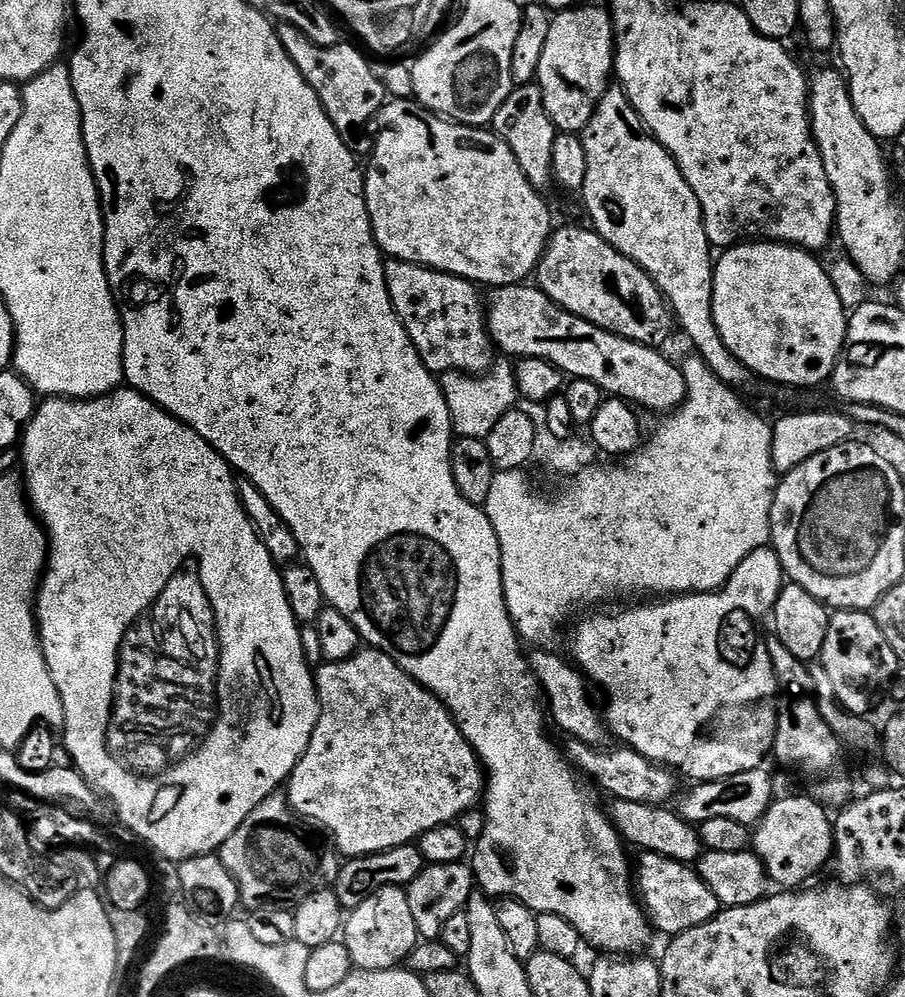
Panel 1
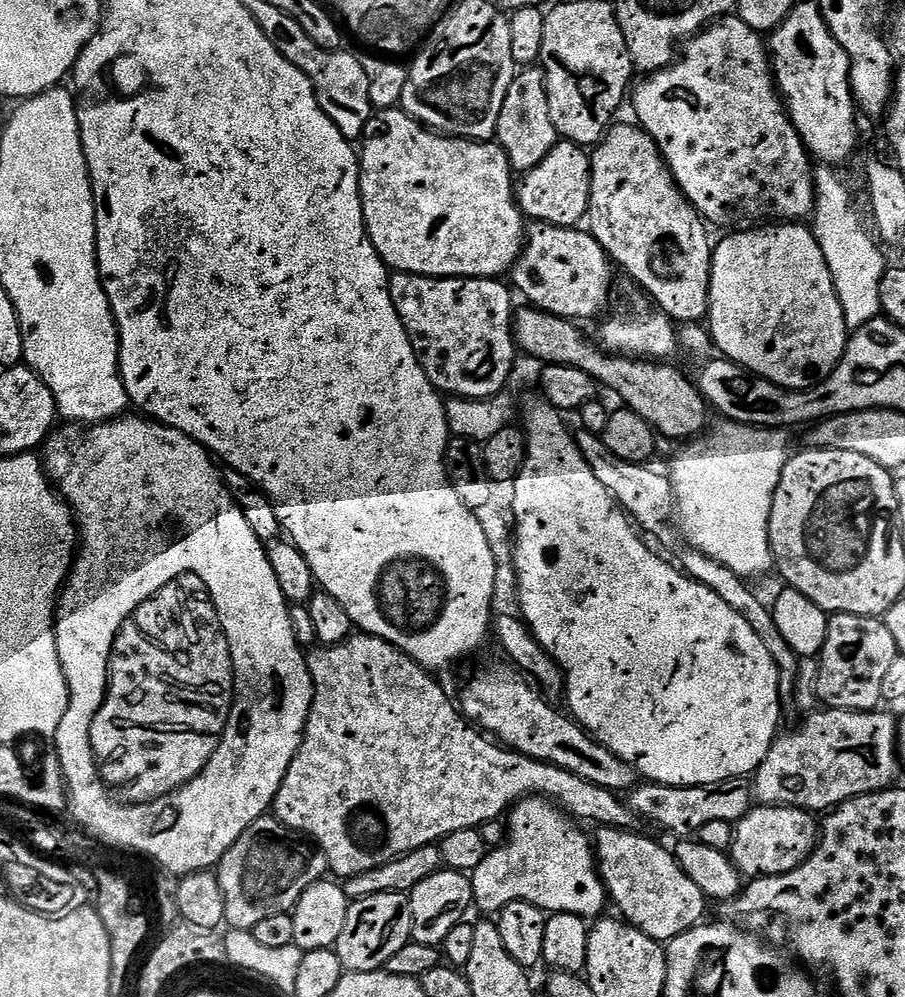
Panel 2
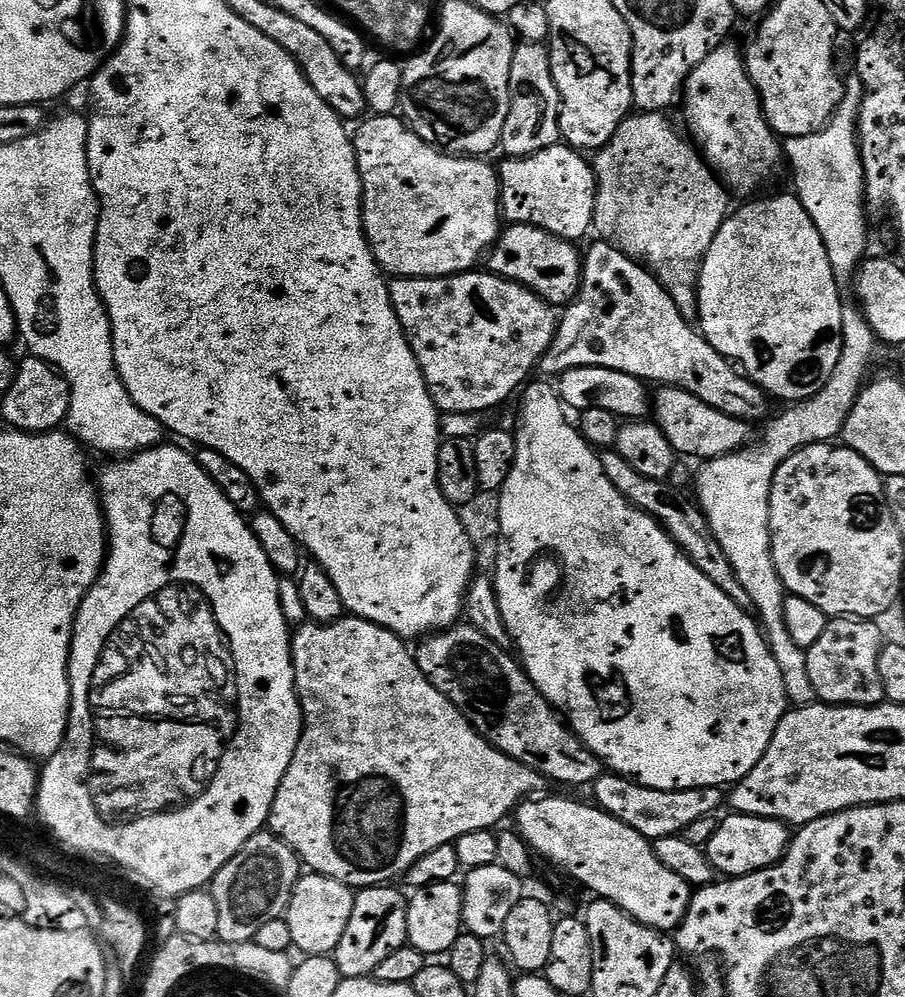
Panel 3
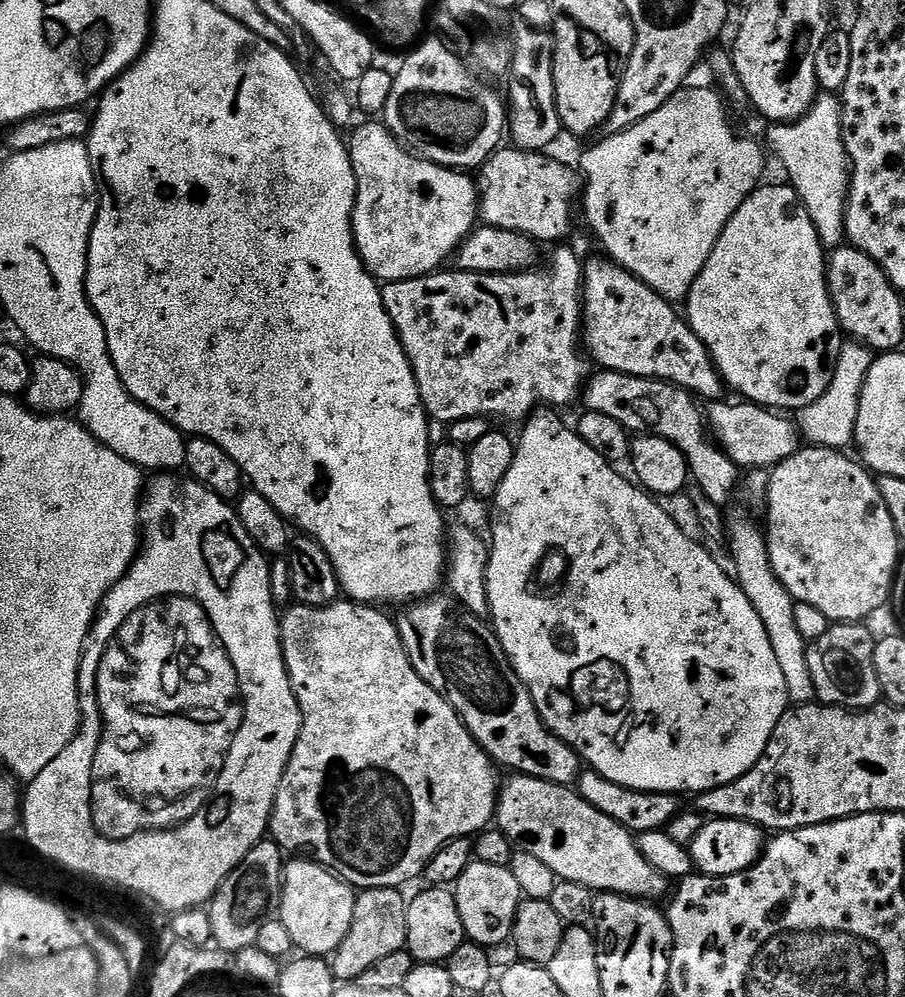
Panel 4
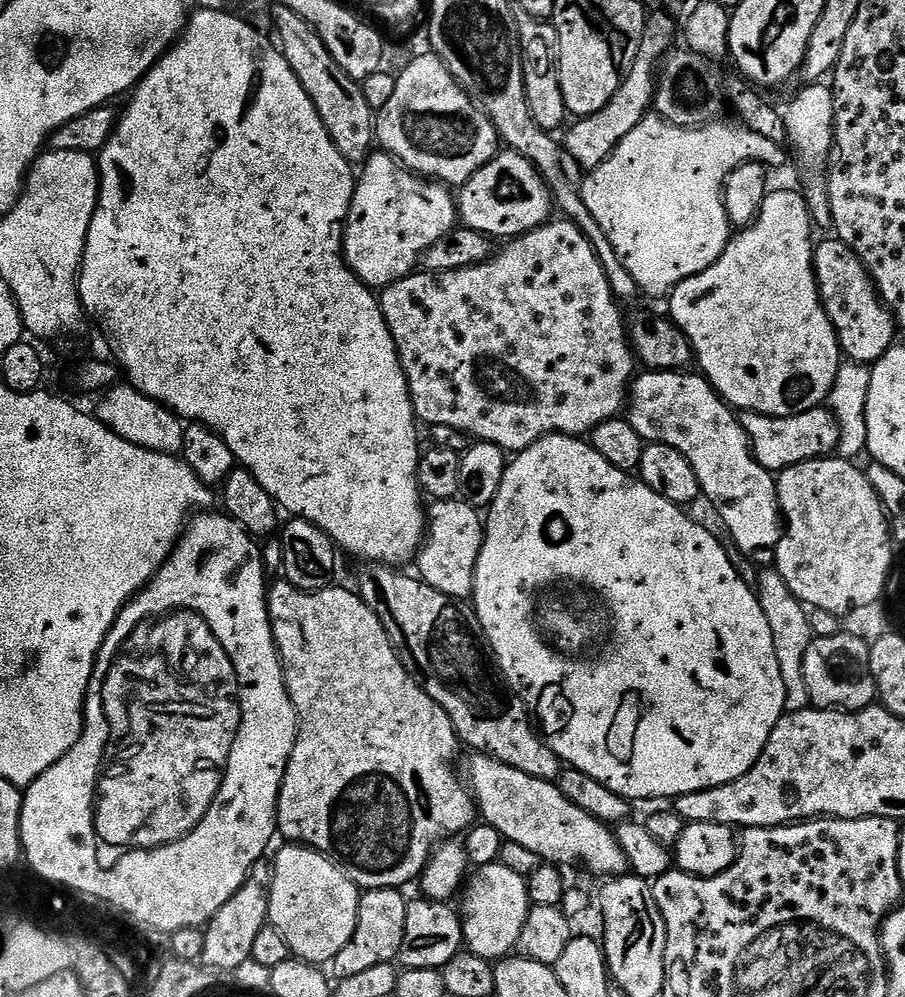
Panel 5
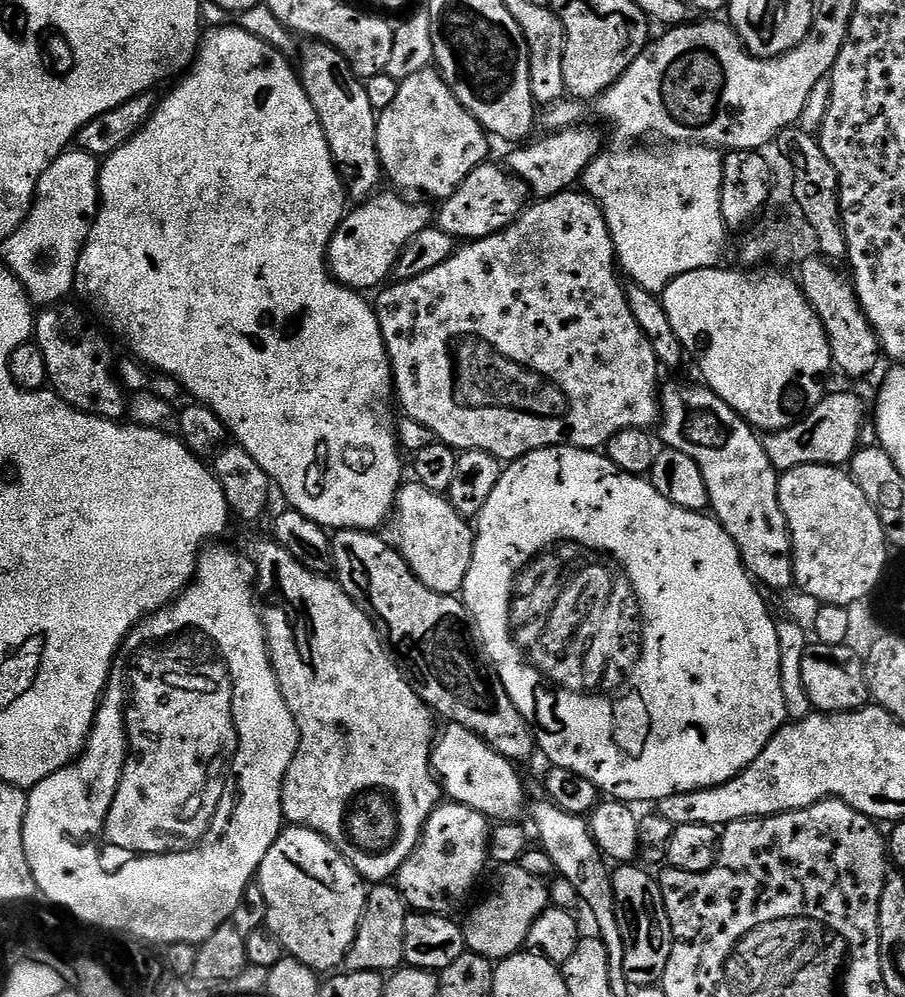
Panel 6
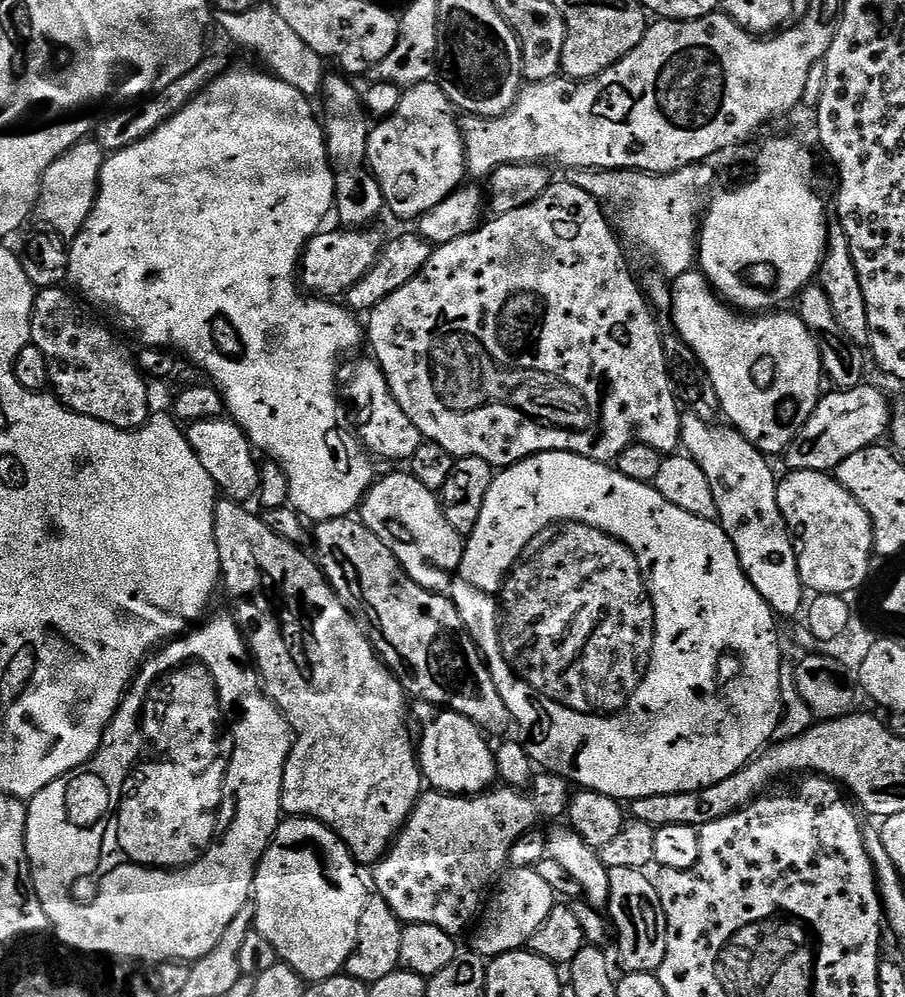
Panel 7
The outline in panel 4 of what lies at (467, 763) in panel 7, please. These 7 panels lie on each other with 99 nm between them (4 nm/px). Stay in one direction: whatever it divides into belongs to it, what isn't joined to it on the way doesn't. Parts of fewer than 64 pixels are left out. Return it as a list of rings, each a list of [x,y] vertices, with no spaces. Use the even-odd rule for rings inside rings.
[[[519,774],[511,778],[513,780],[503,781],[496,801],[494,820],[499,831],[505,832],[519,851],[534,855],[561,881],[581,884],[593,894],[613,892],[619,896],[656,902],[664,891],[665,893],[669,891],[670,884],[666,877],[642,856],[637,837],[618,822],[614,822],[614,818],[606,818],[602,810],[594,810],[594,806],[590,806],[590,802],[580,797],[575,787]]]

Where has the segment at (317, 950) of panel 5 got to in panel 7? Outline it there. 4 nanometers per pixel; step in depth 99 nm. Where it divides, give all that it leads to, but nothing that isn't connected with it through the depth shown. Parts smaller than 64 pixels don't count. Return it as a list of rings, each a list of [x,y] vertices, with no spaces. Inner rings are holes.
[[[284,818],[276,827],[276,833],[272,835],[256,868],[254,928],[267,938],[270,946],[274,946],[277,957],[289,964],[301,980],[325,980],[337,975],[347,965],[350,954],[356,949],[362,910],[366,910],[370,895],[370,884],[364,881],[364,872],[365,869],[352,857],[352,851],[342,842],[340,835],[327,824],[311,818]]]

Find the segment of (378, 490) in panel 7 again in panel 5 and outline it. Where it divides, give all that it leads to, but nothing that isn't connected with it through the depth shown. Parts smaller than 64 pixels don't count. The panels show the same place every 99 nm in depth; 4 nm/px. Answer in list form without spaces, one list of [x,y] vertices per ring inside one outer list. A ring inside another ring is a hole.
[[[463,498],[435,501],[426,512],[426,535],[418,553],[419,579],[457,602],[467,601],[472,595],[478,554],[482,554],[485,523],[485,517]]]

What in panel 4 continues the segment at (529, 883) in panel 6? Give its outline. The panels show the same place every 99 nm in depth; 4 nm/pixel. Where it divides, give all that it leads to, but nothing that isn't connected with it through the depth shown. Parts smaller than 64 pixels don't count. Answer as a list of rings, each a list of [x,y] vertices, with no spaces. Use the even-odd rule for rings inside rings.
[[[473,862],[462,870],[462,874],[454,885],[458,914],[462,918],[465,937],[473,944],[483,944],[485,948],[495,949],[495,944],[500,944],[512,935],[512,917],[514,915],[514,883],[509,867],[499,868]]]

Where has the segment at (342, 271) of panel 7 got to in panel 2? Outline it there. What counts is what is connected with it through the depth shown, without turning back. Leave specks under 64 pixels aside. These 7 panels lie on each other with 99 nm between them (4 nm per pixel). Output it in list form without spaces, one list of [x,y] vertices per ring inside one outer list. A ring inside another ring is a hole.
[[[399,107],[377,111],[373,115],[372,121],[366,126],[364,136],[367,137],[363,141],[363,144],[365,143],[364,149],[361,147],[358,152],[364,221],[368,227],[368,237],[374,242],[378,254],[384,259],[389,269],[437,278],[500,278],[503,277],[503,272],[505,275],[511,269],[512,265],[516,263],[516,259],[520,257],[521,248],[524,247],[526,217],[520,211],[520,206],[516,202],[513,166],[499,143],[483,140],[462,140],[455,136],[446,136],[435,130],[429,130],[419,120],[409,116]]]

